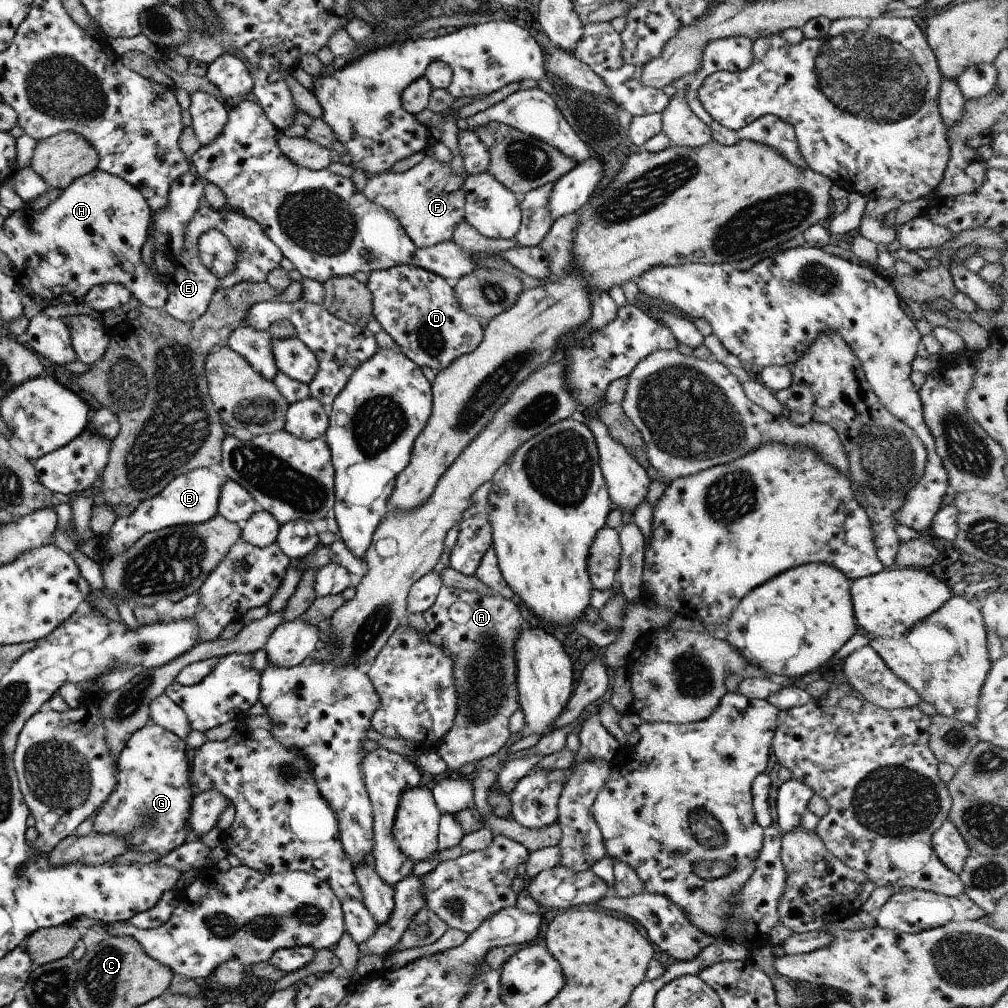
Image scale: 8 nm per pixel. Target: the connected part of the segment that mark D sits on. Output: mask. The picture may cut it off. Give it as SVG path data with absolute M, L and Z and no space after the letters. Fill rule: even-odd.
M396 265L370 272L365 285L372 295L373 319L377 320L382 330L389 333L400 346L401 353L419 367L428 366L436 372L444 370L456 358L472 352L482 342L485 328L482 328L482 323L474 316L468 316L468 313L460 308L460 304L456 302L454 287L450 286L443 276L417 266Z

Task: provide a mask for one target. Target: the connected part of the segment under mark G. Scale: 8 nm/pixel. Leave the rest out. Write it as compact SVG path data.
M149 722L128 739L124 750L118 756L117 784L108 800L97 810L92 820L92 833L126 836L130 851L155 852L161 859L172 850L190 841L193 837L188 818L194 800L189 782L191 763L186 756L186 742L173 732Z

